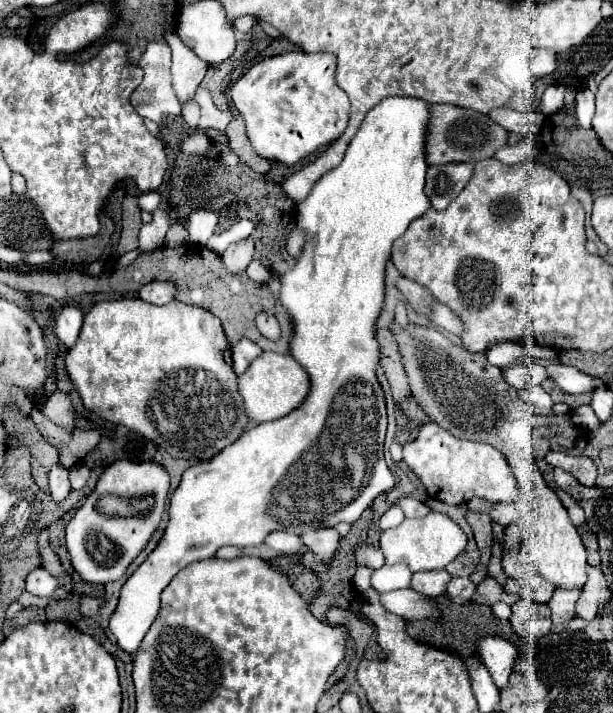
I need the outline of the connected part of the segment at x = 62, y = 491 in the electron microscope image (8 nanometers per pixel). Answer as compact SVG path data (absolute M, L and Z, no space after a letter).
M53 466L49 470L49 488L51 488L51 496L55 500L63 500L71 492L69 472L63 466Z

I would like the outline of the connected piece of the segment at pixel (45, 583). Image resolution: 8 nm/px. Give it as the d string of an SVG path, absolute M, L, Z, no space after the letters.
M37 568L27 576L27 592L35 594L35 596L51 598L57 588L59 588L57 580L45 568Z

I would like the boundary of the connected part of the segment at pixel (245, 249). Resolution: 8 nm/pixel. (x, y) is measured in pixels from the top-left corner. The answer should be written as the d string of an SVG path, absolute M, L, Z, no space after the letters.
M245 240L245 242L237 242L237 244L231 244L221 260L225 264L225 270L229 274L243 274L245 268L249 266L249 262L253 260L253 240Z

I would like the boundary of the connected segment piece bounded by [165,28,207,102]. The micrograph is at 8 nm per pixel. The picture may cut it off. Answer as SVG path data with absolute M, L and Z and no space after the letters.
M173 28L167 30L165 40L173 52L173 88L179 96L181 102L193 98L197 86L201 84L201 80L205 78L207 72L207 64L203 60L199 60L175 34Z

